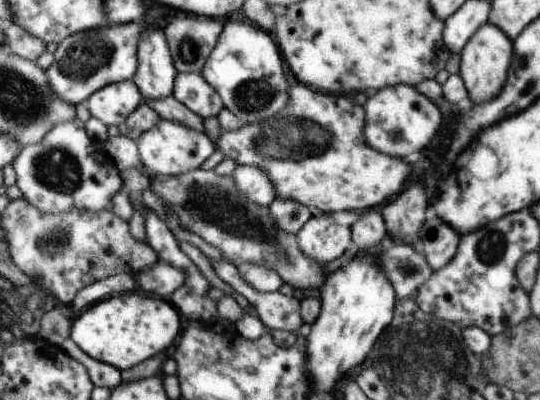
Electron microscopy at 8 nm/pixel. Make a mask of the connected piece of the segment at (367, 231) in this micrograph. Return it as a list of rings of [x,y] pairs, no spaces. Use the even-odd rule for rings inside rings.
[[[373,209],[367,210],[361,220],[350,227],[350,230],[352,231],[352,243],[360,250],[375,247],[389,236],[382,215]]]

